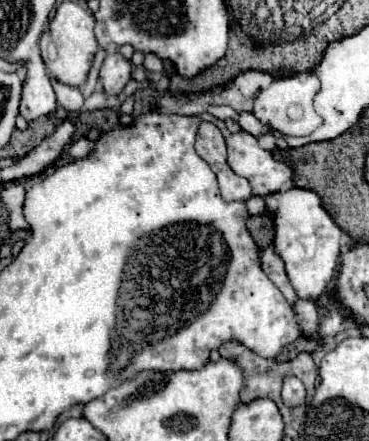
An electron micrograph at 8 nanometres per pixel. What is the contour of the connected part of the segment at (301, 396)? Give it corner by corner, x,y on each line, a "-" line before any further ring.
285,377
283,379
283,403
289,407
297,407
305,401
305,387
297,377

